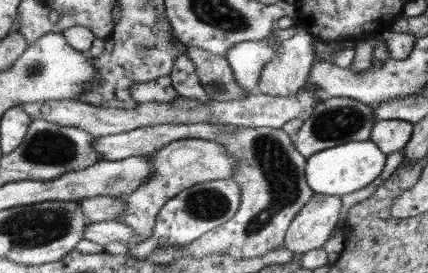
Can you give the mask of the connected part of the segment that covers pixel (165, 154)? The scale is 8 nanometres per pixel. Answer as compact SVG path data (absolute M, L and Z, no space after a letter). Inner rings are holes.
M181 138L156 149L156 151L146 155L150 158L151 170L146 181L138 185L130 195L122 195L119 200L124 202L122 213L116 217L116 221L126 224L134 230L134 235L128 243L122 241L112 241L104 246L104 253L120 256L132 257L130 248L140 242L146 242L154 232L154 222L158 212L168 200L174 198L180 191L190 188L195 184L200 184L209 180L232 178L235 170L235 161L226 152L226 148L219 142L204 140L201 138Z

